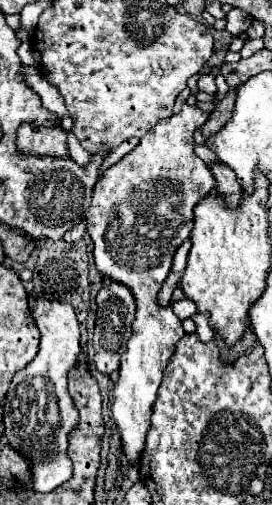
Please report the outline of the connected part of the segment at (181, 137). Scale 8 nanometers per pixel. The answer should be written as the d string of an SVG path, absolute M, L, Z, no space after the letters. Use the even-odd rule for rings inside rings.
M184 105L178 115L162 119L140 139L140 145L122 157L116 165L108 168L94 187L92 205L86 213L88 233L94 241L94 263L104 279L126 285L136 301L136 317L132 321L132 337L126 343L126 353L120 363L120 379L114 385L112 419L118 427L120 439L124 443L124 455L130 465L138 463L138 457L146 443L146 433L150 427L152 405L156 401L156 391L162 381L162 371L168 365L176 343L184 337L180 319L174 315L172 307L158 305L158 293L164 279L170 273L176 249L190 237L194 227L194 207L202 201L214 187L216 179L208 165L194 153L194 131L204 125L208 113ZM162 187L162 211L148 211L160 199ZM130 205L134 209L124 209Z

